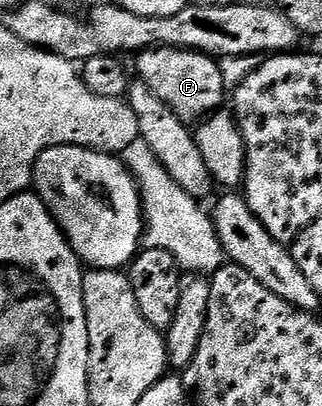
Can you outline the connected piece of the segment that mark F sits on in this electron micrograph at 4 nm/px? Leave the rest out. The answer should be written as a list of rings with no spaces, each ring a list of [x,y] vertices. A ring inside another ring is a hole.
[[[159,47],[157,49],[148,49],[137,54],[138,61],[137,76],[182,121],[187,123],[198,123],[203,119],[210,117],[211,114],[219,112],[223,108],[222,100],[227,100],[228,89],[226,93],[226,81],[222,78],[222,69],[217,60],[207,57],[204,53],[195,53],[193,49],[166,49]]]

